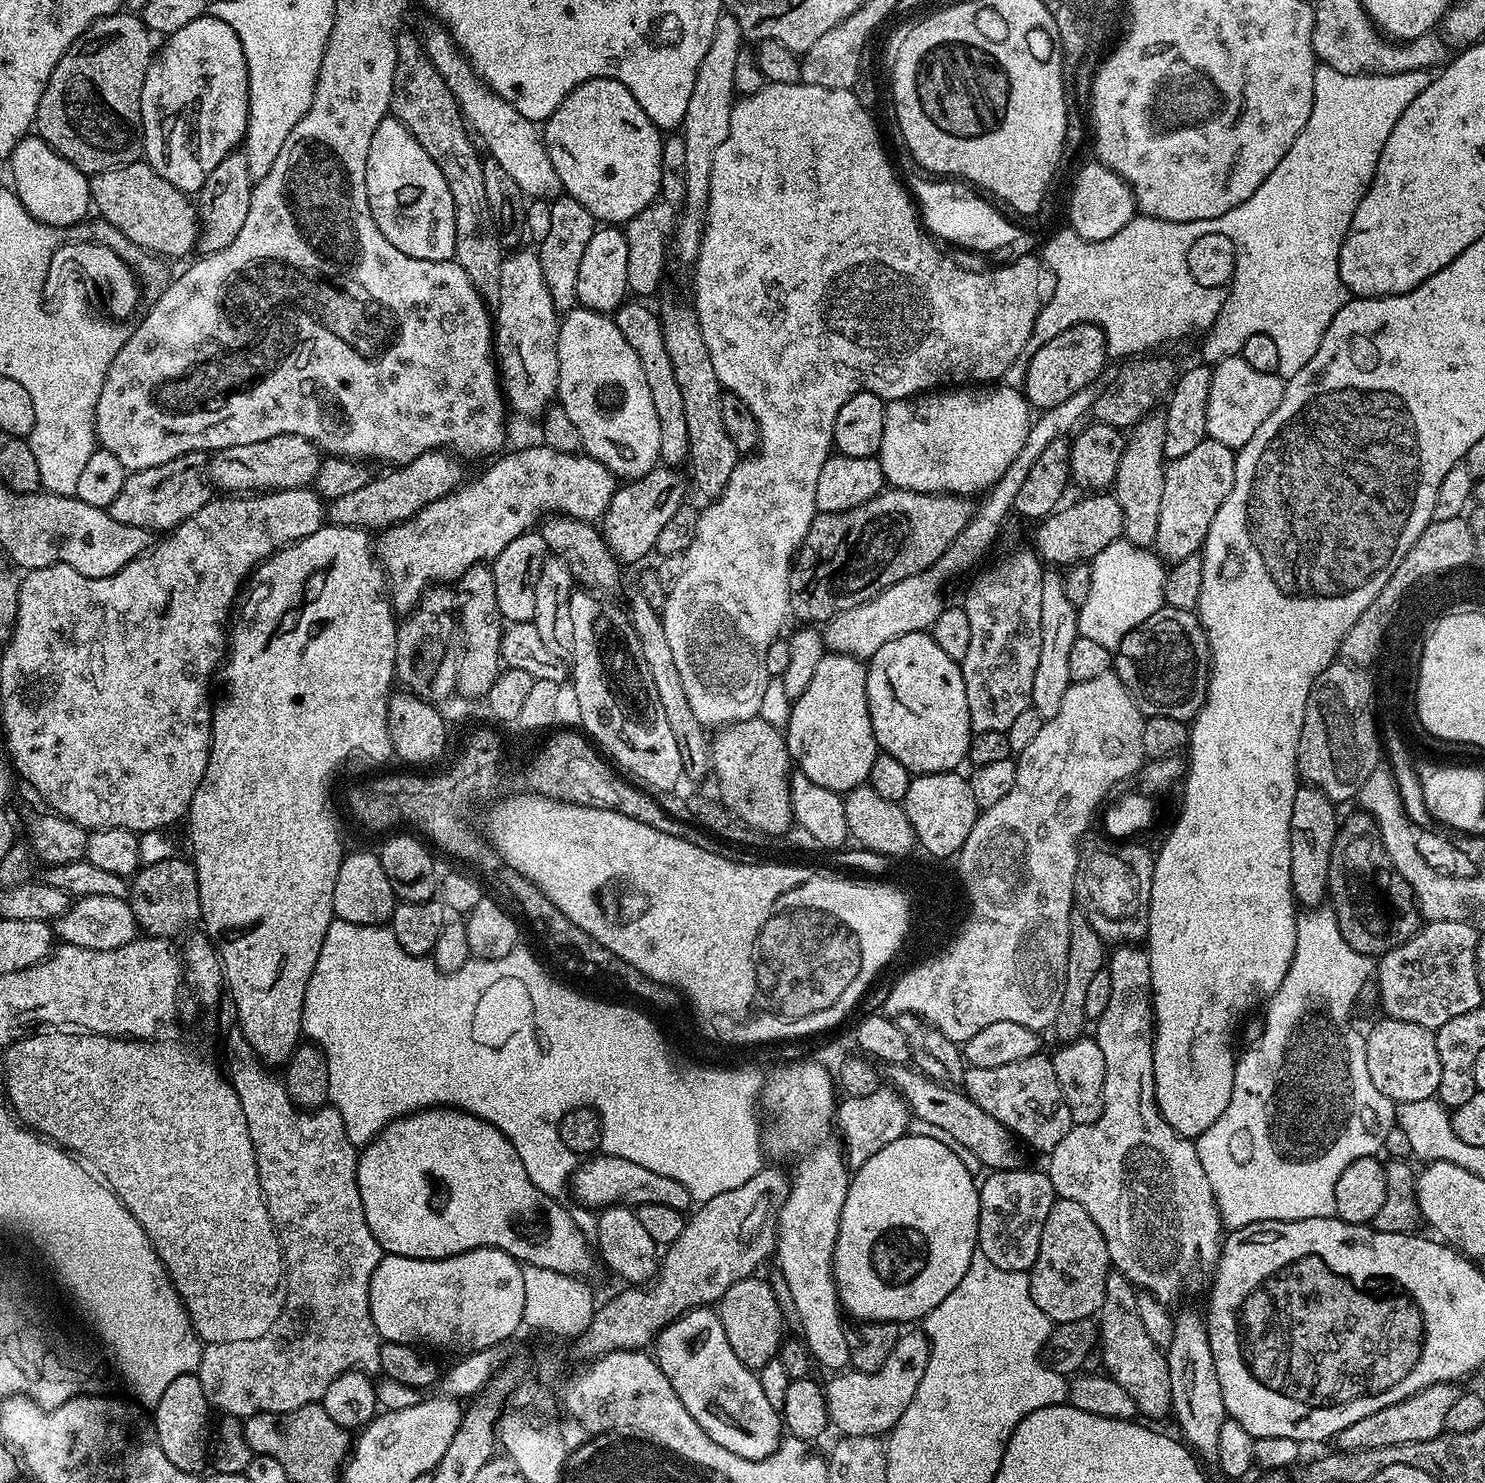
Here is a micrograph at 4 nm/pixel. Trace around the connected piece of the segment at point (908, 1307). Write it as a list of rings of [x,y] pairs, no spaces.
[[[906,1134],[890,1142],[890,1146],[882,1146],[882,1150],[878,1150],[878,1154],[870,1158],[870,1162],[866,1162],[851,1173],[846,1202],[842,1206],[838,1238],[832,1255],[832,1277],[836,1280],[836,1293],[840,1295],[843,1311],[856,1320],[877,1320],[901,1326],[907,1325],[907,1320],[923,1321],[924,1317],[930,1314],[930,1310],[934,1310],[934,1306],[938,1306],[938,1302],[942,1302],[942,1298],[946,1298],[946,1294],[950,1294],[950,1290],[954,1290],[954,1286],[962,1282],[962,1277],[966,1275],[970,1262],[978,1255],[976,1239],[978,1238],[979,1209],[980,1190],[977,1177],[970,1170],[966,1170],[966,1166],[958,1155],[954,1154],[948,1146],[942,1146],[938,1138],[922,1138]]]

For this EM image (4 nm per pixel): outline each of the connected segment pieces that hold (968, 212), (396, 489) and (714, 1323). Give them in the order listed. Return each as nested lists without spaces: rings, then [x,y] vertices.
[[[932,178],[916,180],[910,184],[910,192],[918,205],[922,223],[937,241],[949,240],[952,244],[961,244],[964,248],[977,248],[980,252],[996,252],[999,248],[1008,248],[1020,232],[999,212],[1001,209],[987,199],[979,200],[976,196],[955,196],[947,192],[940,183]]]
[[[447,450],[427,452],[414,458],[409,464],[393,467],[385,476],[373,475],[366,486],[354,490],[350,494],[342,494],[342,498],[334,498],[326,508],[327,523],[346,526],[347,528],[363,528],[365,530],[383,530],[394,524],[400,524],[418,514],[430,502],[438,502],[446,494],[460,487],[465,479],[464,468],[453,453]]]
[[[708,1306],[690,1309],[685,1316],[680,1316],[660,1331],[654,1341],[655,1348],[656,1364],[662,1374],[666,1374],[674,1394],[678,1394],[682,1406],[690,1410],[694,1422],[698,1422],[698,1426],[702,1426],[702,1430],[706,1430],[706,1434],[710,1434],[710,1438],[718,1442],[718,1446],[726,1446],[730,1454],[738,1454],[747,1460],[765,1460],[776,1452],[782,1439],[781,1413],[774,1406],[770,1406],[766,1393],[762,1391],[759,1375],[738,1362],[738,1354],[734,1354],[726,1338],[726,1330],[722,1330],[719,1311]]]

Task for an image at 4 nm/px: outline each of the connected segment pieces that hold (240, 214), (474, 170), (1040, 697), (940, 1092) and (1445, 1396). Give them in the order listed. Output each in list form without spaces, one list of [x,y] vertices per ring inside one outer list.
[[[242,150],[231,152],[206,178],[198,193],[198,215],[200,218],[200,238],[198,248],[201,253],[217,252],[238,235],[238,230],[246,222],[246,213],[250,210],[250,194],[254,181],[246,166],[246,154]]]
[[[401,31],[396,38],[396,65],[392,79],[391,115],[434,158],[450,194],[454,198],[454,226],[456,227],[456,263],[466,270],[474,290],[489,306],[498,302],[498,286],[502,282],[502,262],[506,255],[502,247],[496,220],[486,198],[486,182],[482,182],[482,156],[472,145],[469,125],[461,112],[450,86],[434,70],[430,58],[424,53],[419,35]]]
[[[1056,570],[1045,571],[1042,586],[1042,646],[1038,654],[1038,670],[1034,673],[1032,691],[1032,708],[1044,721],[1058,714],[1062,707],[1062,698],[1066,698],[1066,690],[1073,683],[1070,678],[1070,646],[1074,646],[1078,635],[1077,615],[1077,605],[1072,604],[1070,598],[1066,598],[1061,573]]]
[[[905,1064],[887,1065],[882,1072],[883,1079],[907,1102],[911,1115],[942,1130],[948,1131],[959,1143],[976,1155],[981,1167],[989,1171],[1014,1169],[1020,1160],[1016,1154],[1015,1136],[997,1119],[991,1118],[977,1106],[963,1091],[949,1085],[933,1082],[925,1074]]]
[[[1455,1383],[1432,1384],[1415,1392],[1402,1402],[1394,1402],[1394,1406],[1386,1406],[1386,1410],[1378,1410],[1354,1422],[1354,1426],[1346,1426],[1334,1437],[1334,1444],[1339,1451],[1353,1452],[1354,1450],[1374,1450],[1378,1446],[1398,1446],[1406,1442],[1425,1444],[1427,1440],[1438,1438],[1446,1426],[1446,1413],[1458,1402],[1461,1389]]]

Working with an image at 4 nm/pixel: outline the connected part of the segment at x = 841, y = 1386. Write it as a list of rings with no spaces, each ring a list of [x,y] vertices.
[[[901,1331],[894,1350],[873,1372],[844,1370],[833,1378],[824,1388],[826,1410],[833,1429],[837,1428],[845,1436],[868,1435],[883,1437],[891,1432],[893,1426],[906,1414],[910,1398],[918,1391],[918,1382],[926,1374],[926,1362],[930,1362],[928,1338],[923,1331]]]

